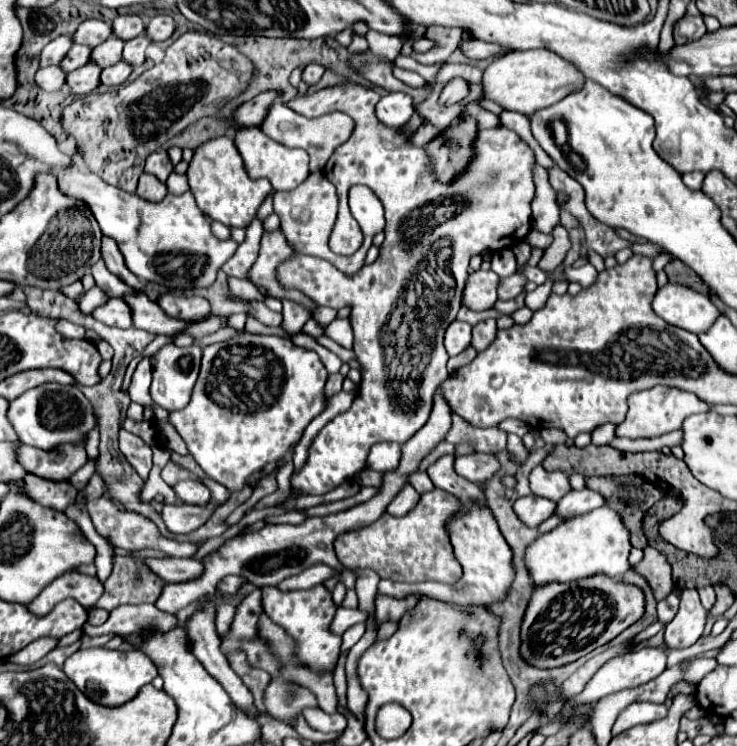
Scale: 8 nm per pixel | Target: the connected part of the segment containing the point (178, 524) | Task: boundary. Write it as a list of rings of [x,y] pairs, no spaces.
[[[157,495],[155,500],[163,505],[162,519],[164,519],[164,525],[174,535],[186,535],[186,533],[196,531],[198,527],[202,527],[208,521],[208,517],[214,511],[212,503],[206,503],[206,505],[183,503],[182,507],[172,507],[172,505],[164,502],[161,495]]]

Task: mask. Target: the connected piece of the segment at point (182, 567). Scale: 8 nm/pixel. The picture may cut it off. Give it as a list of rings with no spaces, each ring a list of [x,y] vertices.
[[[148,559],[146,563],[156,575],[168,579],[168,583],[186,583],[204,571],[202,563],[194,559]]]

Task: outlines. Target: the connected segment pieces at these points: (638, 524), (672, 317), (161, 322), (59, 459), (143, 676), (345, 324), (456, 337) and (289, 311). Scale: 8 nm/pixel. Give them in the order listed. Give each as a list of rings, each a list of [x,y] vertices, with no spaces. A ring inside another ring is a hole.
[[[638,475],[624,477],[588,477],[586,487],[604,495],[606,505],[616,509],[632,535],[632,547],[644,549],[648,539],[642,529],[646,511],[662,499],[662,491]]]
[[[668,281],[664,287],[658,287],[652,299],[652,309],[668,325],[686,329],[696,335],[706,331],[720,315],[708,295],[672,281]]]
[[[132,293],[132,295],[124,295],[122,297],[130,311],[132,311],[132,325],[138,329],[144,329],[152,335],[176,335],[180,331],[184,331],[186,327],[190,327],[190,323],[178,323],[178,319],[170,319],[160,307],[158,303],[150,301],[144,293]]]
[[[20,445],[16,449],[16,459],[26,473],[48,481],[68,481],[86,463],[86,449],[82,445],[62,447],[62,451],[42,451],[30,445]]]
[[[106,647],[80,649],[66,659],[62,669],[90,701],[104,707],[124,705],[126,701],[134,699],[138,691],[158,675],[152,659],[140,649],[134,649],[134,651],[112,651]]]
[[[336,319],[332,321],[326,331],[324,331],[332,341],[342,345],[344,349],[352,349],[352,331],[350,331],[350,321],[348,319]]]
[[[452,321],[450,327],[446,329],[446,337],[444,337],[444,347],[448,351],[450,357],[462,353],[472,341],[472,325],[462,323],[462,321]]]
[[[280,299],[284,305],[284,323],[282,327],[288,333],[298,333],[302,329],[302,325],[312,317],[312,311],[300,303],[294,303],[290,299]]]

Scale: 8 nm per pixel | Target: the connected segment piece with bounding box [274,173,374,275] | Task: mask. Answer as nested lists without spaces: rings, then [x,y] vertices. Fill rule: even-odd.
[[[310,173],[306,183],[302,187],[296,187],[294,191],[278,191],[274,193],[274,213],[280,217],[280,229],[288,241],[288,245],[294,249],[294,253],[302,255],[312,255],[324,261],[330,261],[336,265],[342,273],[354,275],[364,265],[366,251],[372,245],[374,235],[364,235],[364,245],[356,251],[356,257],[340,257],[330,251],[328,247],[328,235],[334,227],[336,221],[336,211],[338,211],[338,197],[334,185],[322,175],[322,173]]]

